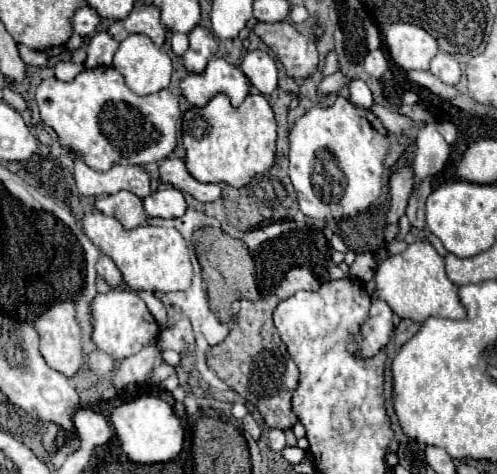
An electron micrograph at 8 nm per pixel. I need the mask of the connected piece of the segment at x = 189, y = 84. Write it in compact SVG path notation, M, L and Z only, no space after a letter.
M213 57L205 73L187 75L181 81L181 89L187 101L191 101L197 107L205 107L209 99L217 93L225 93L231 105L239 107L243 99L251 93L251 81L239 67L227 63L221 57Z

